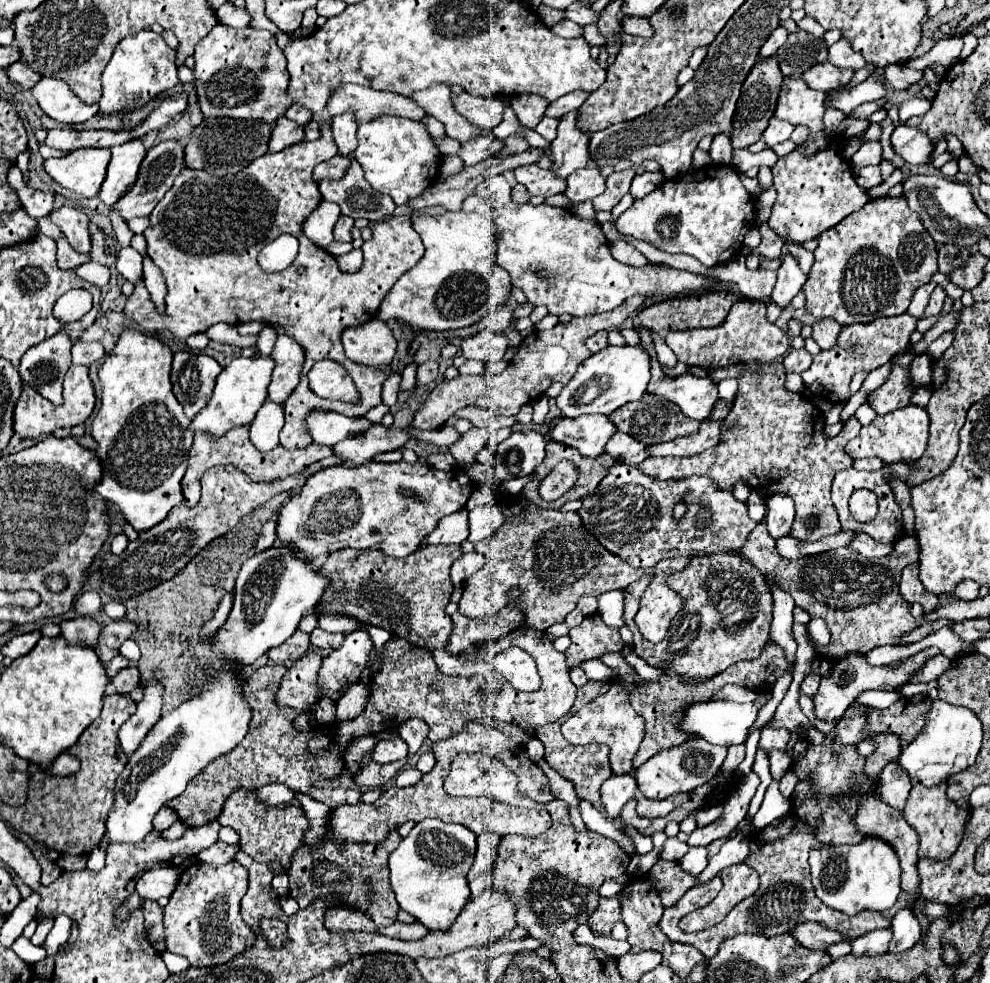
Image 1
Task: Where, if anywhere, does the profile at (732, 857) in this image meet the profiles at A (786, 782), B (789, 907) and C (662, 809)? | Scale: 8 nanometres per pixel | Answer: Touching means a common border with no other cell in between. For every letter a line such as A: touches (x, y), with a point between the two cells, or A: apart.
A: apart
B: touches (748, 847)
C: apart

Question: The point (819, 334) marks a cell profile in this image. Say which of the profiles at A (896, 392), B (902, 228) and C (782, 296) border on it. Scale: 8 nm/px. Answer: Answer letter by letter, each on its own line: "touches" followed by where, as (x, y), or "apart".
A: apart
B: touches (832, 318)
C: apart

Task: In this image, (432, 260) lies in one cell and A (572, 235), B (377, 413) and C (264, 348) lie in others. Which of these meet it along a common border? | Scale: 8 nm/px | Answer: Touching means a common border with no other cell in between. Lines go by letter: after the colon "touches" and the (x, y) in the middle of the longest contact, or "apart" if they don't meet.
A: touches (502, 266)
B: apart
C: apart

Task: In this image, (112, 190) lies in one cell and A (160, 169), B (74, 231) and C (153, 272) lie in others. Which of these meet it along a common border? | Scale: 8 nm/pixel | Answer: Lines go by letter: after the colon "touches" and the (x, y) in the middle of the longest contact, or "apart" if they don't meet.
A: touches (135, 179)
B: apart
C: apart

